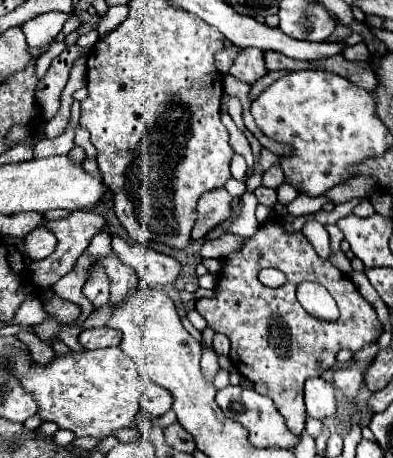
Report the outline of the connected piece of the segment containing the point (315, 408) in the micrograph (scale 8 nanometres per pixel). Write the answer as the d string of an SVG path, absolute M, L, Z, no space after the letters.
M310 378L304 384L304 402L306 412L312 418L336 418L336 398L334 388L322 378Z

